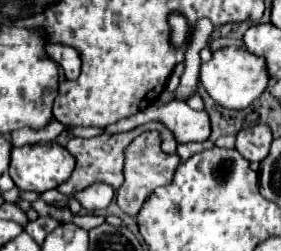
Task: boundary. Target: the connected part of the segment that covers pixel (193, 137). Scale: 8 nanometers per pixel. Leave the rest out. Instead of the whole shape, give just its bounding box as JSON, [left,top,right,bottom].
[106,98,210,144]

